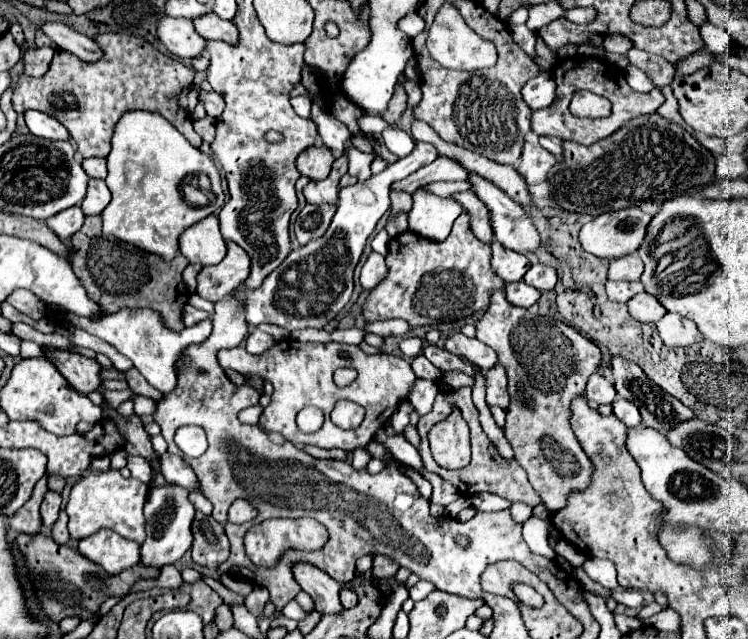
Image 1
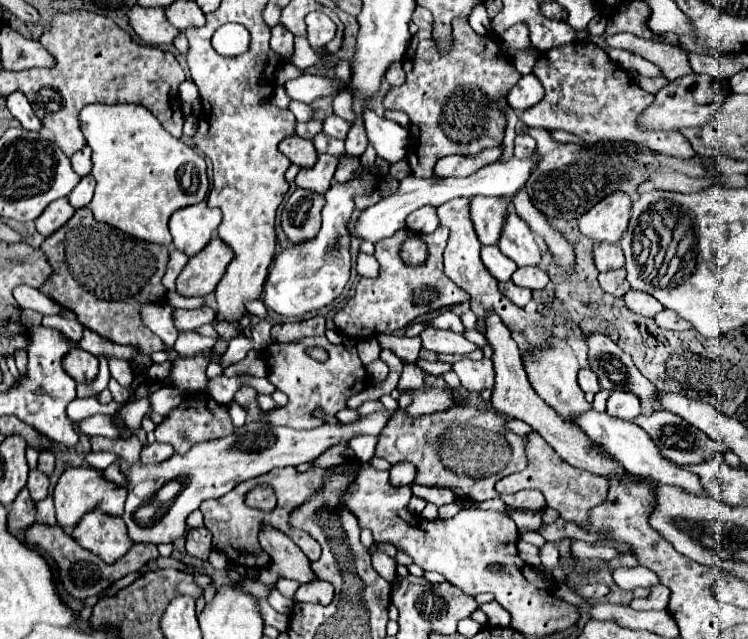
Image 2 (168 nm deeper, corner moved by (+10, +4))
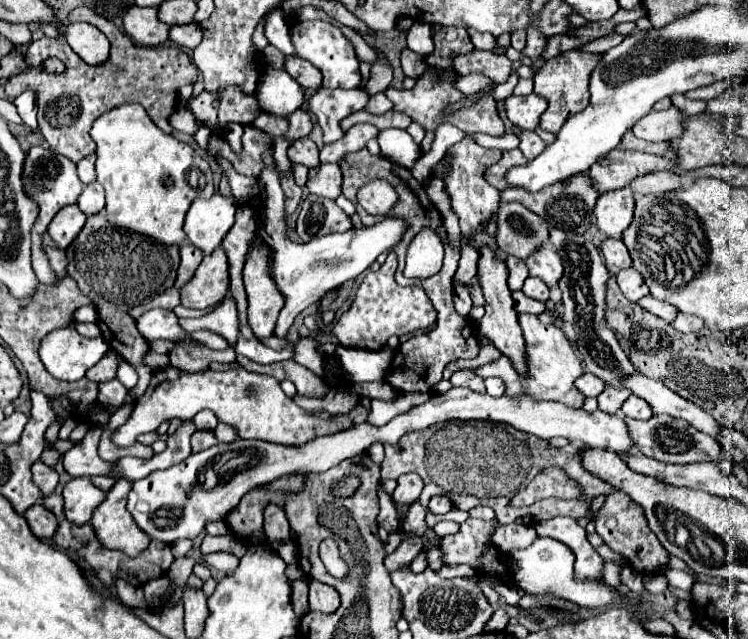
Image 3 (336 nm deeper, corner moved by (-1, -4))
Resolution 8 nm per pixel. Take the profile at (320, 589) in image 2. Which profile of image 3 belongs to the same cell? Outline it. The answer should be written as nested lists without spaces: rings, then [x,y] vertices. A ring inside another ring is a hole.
[[[311,579],[309,581],[309,607],[311,611],[333,613],[339,607],[339,593],[333,587]]]

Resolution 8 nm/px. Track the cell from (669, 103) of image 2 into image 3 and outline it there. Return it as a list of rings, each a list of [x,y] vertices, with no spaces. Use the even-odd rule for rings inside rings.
[[[675,107],[667,111],[651,111],[647,117],[639,119],[631,131],[643,141],[671,141],[683,133],[683,119],[685,115],[681,115],[681,111]]]

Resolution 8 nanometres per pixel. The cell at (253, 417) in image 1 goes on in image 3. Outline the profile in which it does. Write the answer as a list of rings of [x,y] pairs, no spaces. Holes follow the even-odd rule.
[[[219,423],[213,433],[215,433],[219,443],[231,443],[231,441],[237,439],[237,431],[233,427],[229,427],[229,425],[223,425],[223,423]]]

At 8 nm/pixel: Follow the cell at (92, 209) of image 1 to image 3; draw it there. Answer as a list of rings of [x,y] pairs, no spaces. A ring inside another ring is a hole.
[[[97,181],[85,185],[83,187],[83,193],[77,199],[77,205],[79,205],[79,209],[85,215],[99,213],[105,207],[105,191],[103,191],[103,187]]]

